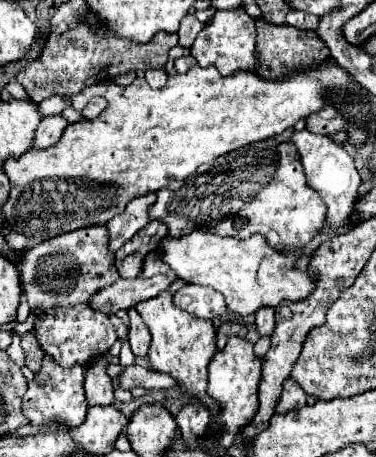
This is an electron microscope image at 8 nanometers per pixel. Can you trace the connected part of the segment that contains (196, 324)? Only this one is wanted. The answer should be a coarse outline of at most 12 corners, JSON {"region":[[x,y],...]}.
{"region":[[171,293],[139,303],[153,337],[153,369],[203,401],[217,353],[213,323],[187,315]]}

